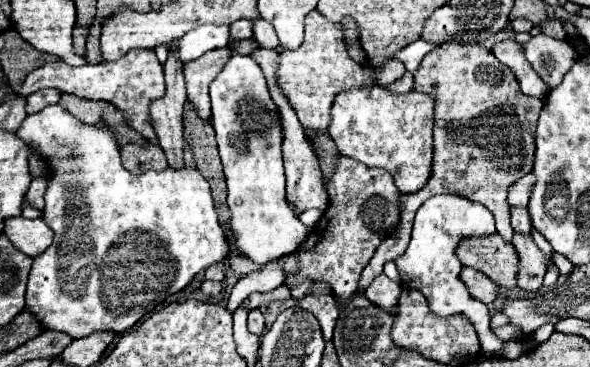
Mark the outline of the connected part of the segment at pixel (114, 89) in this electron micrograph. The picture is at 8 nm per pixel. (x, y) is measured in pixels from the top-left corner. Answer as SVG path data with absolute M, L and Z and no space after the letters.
M132 49L118 61L102 61L96 63L96 65L84 63L80 67L70 67L64 61L44 65L44 67L36 69L34 73L30 73L26 77L26 81L22 83L22 89L18 91L18 95L28 97L38 89L58 89L60 93L72 93L72 95L78 95L82 99L114 103L114 107L118 107L124 113L124 117L126 117L124 121L134 131L138 131L150 143L158 145L154 127L152 127L150 117L148 117L148 107L150 107L150 103L154 99L160 99L164 95L166 87L164 87L162 65L156 59L156 53L152 49Z

